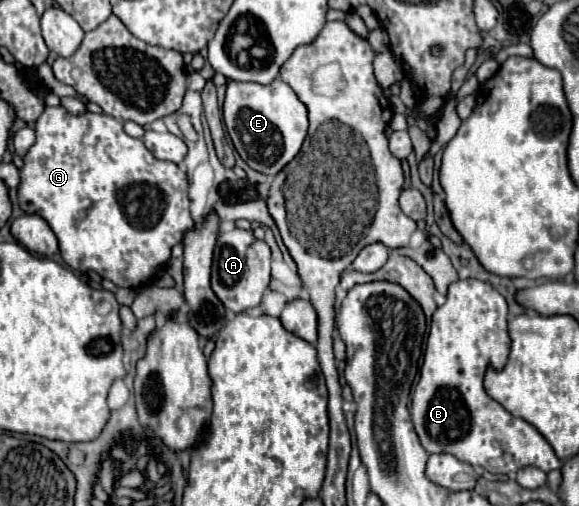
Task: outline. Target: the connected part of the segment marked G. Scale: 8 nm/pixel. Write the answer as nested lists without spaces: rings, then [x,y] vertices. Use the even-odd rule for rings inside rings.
[[[47,106],[43,110],[43,114],[37,118],[35,122],[35,144],[27,150],[27,154],[23,156],[23,166],[19,168],[19,188],[17,188],[17,198],[19,198],[19,206],[25,214],[39,214],[55,232],[57,240],[59,240],[59,250],[63,260],[79,272],[87,272],[93,270],[97,272],[101,278],[111,280],[115,286],[123,286],[123,288],[139,288],[145,284],[153,282],[153,276],[157,274],[157,270],[171,258],[171,248],[175,244],[181,242],[183,232],[193,228],[193,218],[189,214],[189,198],[187,198],[187,174],[181,172],[177,168],[177,164],[173,162],[165,162],[165,160],[157,160],[141,140],[131,138],[123,132],[123,122],[107,116],[107,114],[93,114],[93,112],[83,112],[83,114],[71,114],[67,112],[63,106]]]

